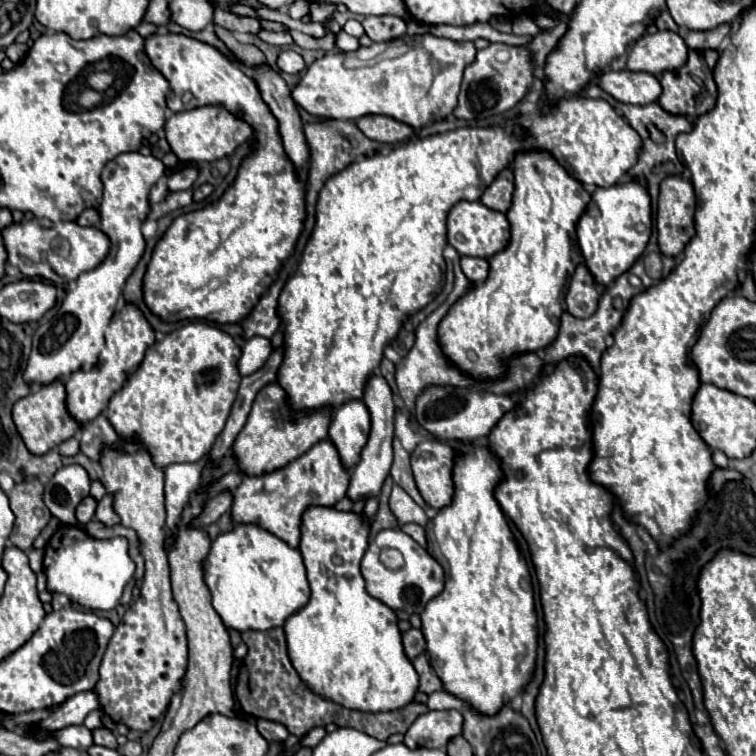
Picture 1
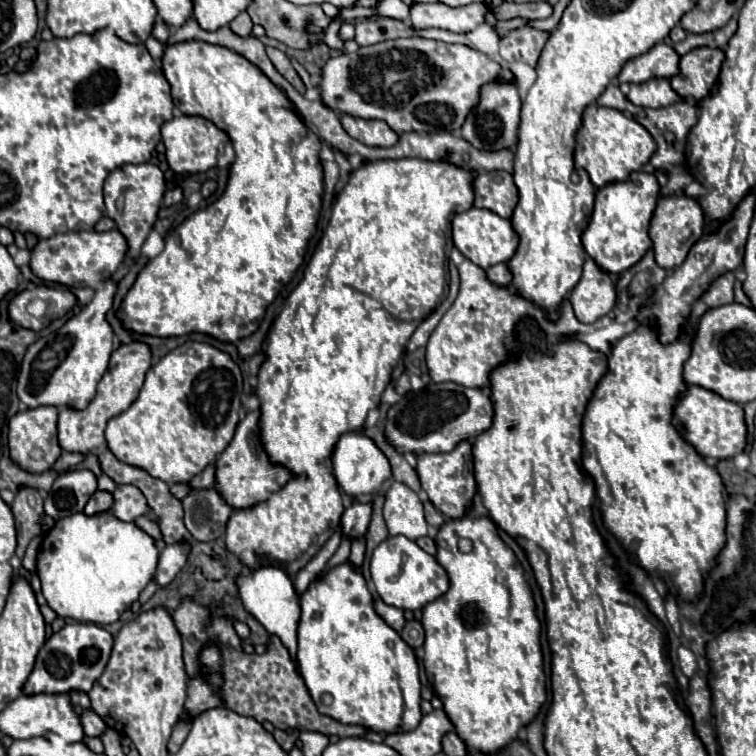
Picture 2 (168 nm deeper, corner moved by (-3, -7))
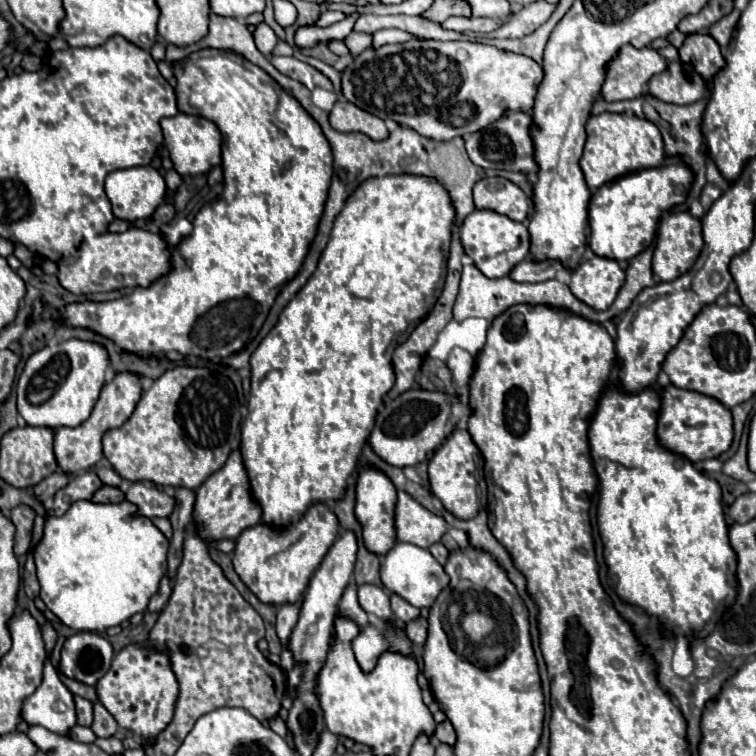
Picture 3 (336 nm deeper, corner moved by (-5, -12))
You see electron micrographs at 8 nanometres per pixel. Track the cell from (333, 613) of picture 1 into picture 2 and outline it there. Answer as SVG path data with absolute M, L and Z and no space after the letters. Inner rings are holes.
M342 563L314 579L300 599L302 617L298 627L298 669L304 683L322 715L338 719L340 723L364 725L378 733L412 731L420 719L420 679L414 651L402 637L376 613L374 597L368 591L366 579L350 563Z

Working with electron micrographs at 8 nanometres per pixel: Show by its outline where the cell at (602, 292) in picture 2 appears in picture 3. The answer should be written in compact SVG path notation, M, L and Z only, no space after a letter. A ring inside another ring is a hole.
M594 256L572 272L570 290L578 300L584 300L588 306L604 310L610 308L610 304L616 300L616 294L624 286L624 282L626 274L620 262Z

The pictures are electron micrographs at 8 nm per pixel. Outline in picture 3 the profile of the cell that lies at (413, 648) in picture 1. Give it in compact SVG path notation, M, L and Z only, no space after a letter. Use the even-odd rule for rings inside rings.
M420 616L420 618L412 620L412 622L408 622L406 632L408 632L408 636L412 636L414 644L424 644L426 636L428 636L428 620Z

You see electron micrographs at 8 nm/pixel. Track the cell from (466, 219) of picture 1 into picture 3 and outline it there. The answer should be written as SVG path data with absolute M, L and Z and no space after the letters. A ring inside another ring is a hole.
M474 210L472 214L468 214L460 230L460 240L466 254L488 278L508 276L510 270L530 254L530 234L526 224L510 220L508 216L502 216L492 210Z

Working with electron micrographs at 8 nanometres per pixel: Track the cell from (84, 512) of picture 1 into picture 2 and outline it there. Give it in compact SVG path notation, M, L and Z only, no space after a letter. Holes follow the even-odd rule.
M96 491L84 513L60 519L44 535L38 551L38 577L48 605L60 617L88 621L96 625L114 623L152 581L158 563L154 539L134 523L122 523L110 515L112 495ZM106 513L106 515L98 515ZM94 517L94 519L90 519Z

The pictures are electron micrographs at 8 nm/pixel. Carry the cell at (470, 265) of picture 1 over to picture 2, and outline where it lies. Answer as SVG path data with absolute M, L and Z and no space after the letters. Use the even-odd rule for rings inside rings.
M504 263L488 267L486 277L490 279L490 283L494 283L498 287L508 287L510 285L510 271L508 271L508 267Z

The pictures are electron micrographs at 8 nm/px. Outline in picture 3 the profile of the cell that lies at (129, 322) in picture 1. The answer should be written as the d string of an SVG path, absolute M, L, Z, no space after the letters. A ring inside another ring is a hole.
M118 374L114 376L100 392L100 398L90 414L90 418L76 426L76 428L58 428L54 432L54 456L58 462L58 468L64 474L78 474L82 470L90 470L94 468L104 456L102 456L102 436L106 430L118 428L120 424L124 424L130 414L134 412L138 400L140 400L140 378L134 374Z

